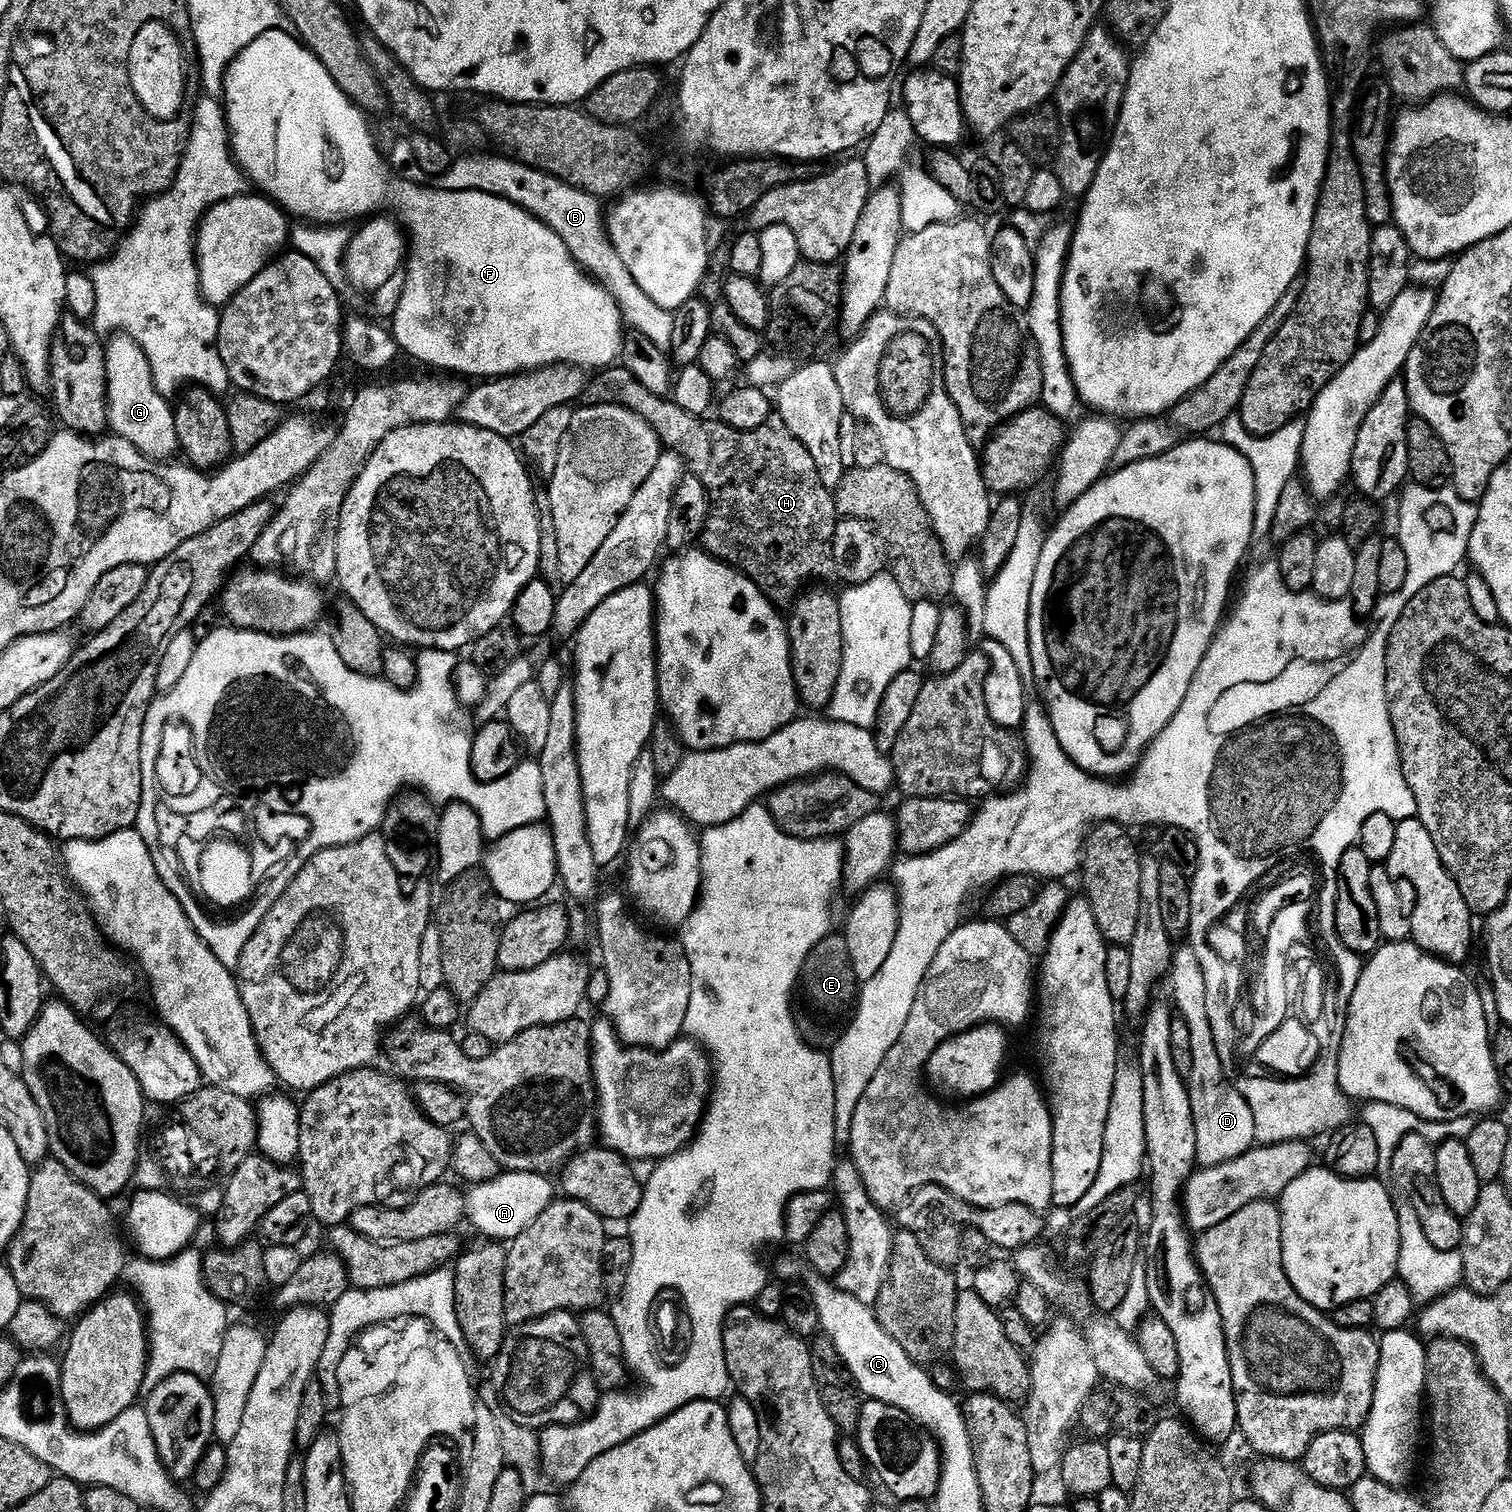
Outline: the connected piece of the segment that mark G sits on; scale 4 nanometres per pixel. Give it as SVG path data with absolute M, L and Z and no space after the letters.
M116 334L106 344L106 374L108 375L108 423L111 431L130 442L157 462L168 462L177 455L180 439L174 426L173 405L156 388L146 354L129 336Z

